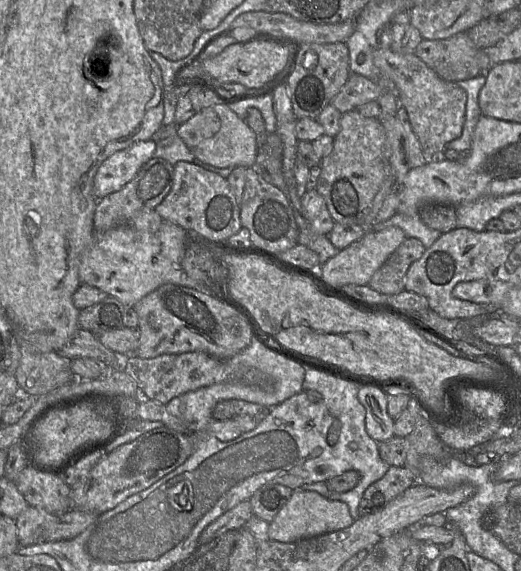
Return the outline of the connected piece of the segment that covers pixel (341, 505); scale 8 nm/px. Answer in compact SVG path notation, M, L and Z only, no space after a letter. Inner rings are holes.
M294 490L291 498L269 523L268 538L270 541L291 543L347 528L353 522L345 502L327 499L315 491Z

